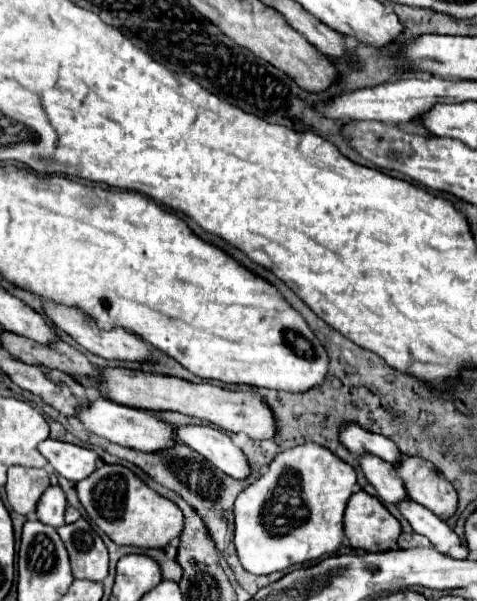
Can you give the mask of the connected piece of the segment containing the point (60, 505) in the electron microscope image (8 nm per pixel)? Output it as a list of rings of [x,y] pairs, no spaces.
[[[51,485],[39,499],[37,505],[37,519],[51,527],[61,527],[63,515],[67,509],[67,497],[59,485]]]

